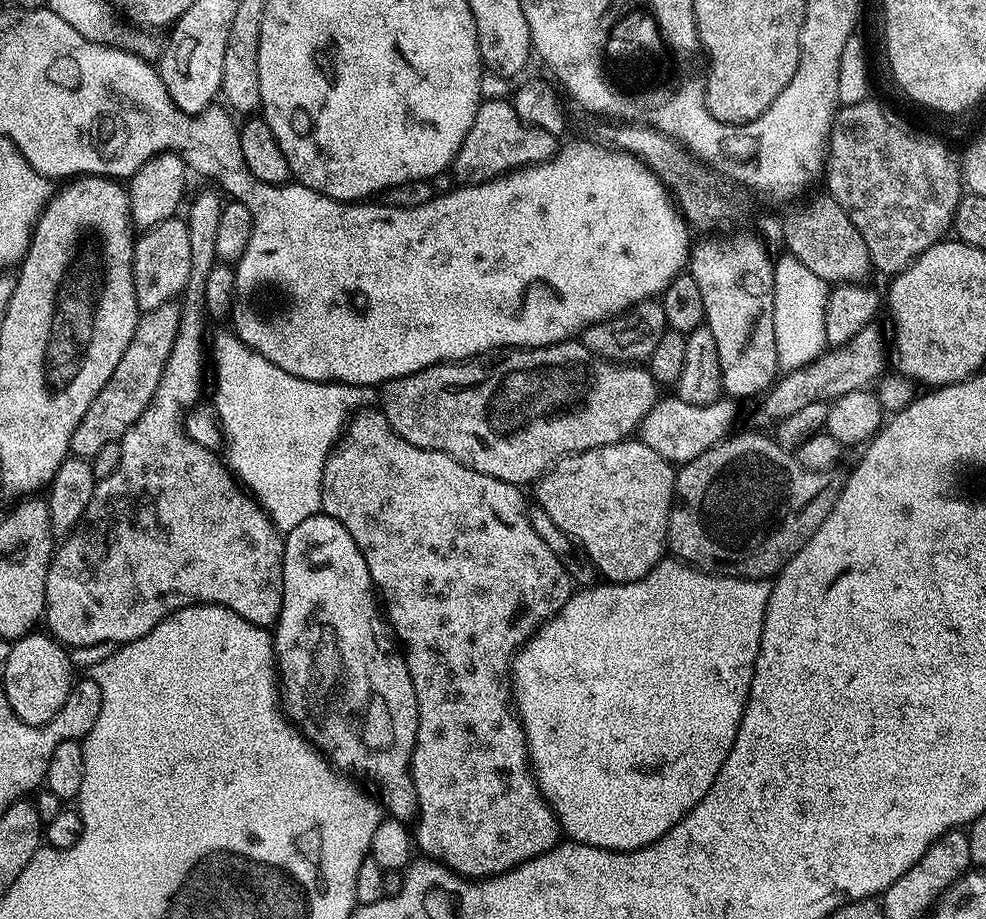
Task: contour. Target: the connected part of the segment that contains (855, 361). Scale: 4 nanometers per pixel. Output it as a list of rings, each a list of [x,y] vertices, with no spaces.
[[[876,322],[868,324],[861,332],[854,334],[854,338],[846,346],[825,351],[806,367],[781,375],[766,393],[765,414],[772,422],[779,422],[790,418],[790,414],[798,414],[798,410],[810,406],[810,402],[831,402],[840,396],[863,392],[875,385],[885,375],[884,367],[888,360],[890,364],[890,348],[880,341],[878,325]]]

